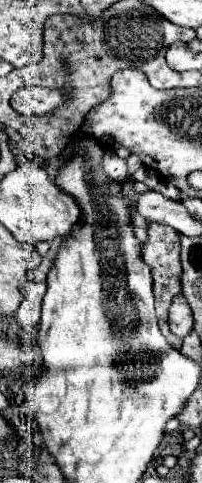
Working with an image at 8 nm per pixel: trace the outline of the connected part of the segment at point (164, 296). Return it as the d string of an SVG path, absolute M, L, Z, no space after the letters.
M146 223L146 233L148 239L142 245L142 259L144 263L150 265L152 269L152 277L154 277L154 297L156 297L156 317L158 317L158 325L162 329L162 333L166 333L168 343L172 343L176 349L182 347L182 339L176 337L170 329L168 329L168 309L174 301L174 297L182 295L182 267L180 267L180 237L176 233L176 229L170 229L166 225L160 223Z

